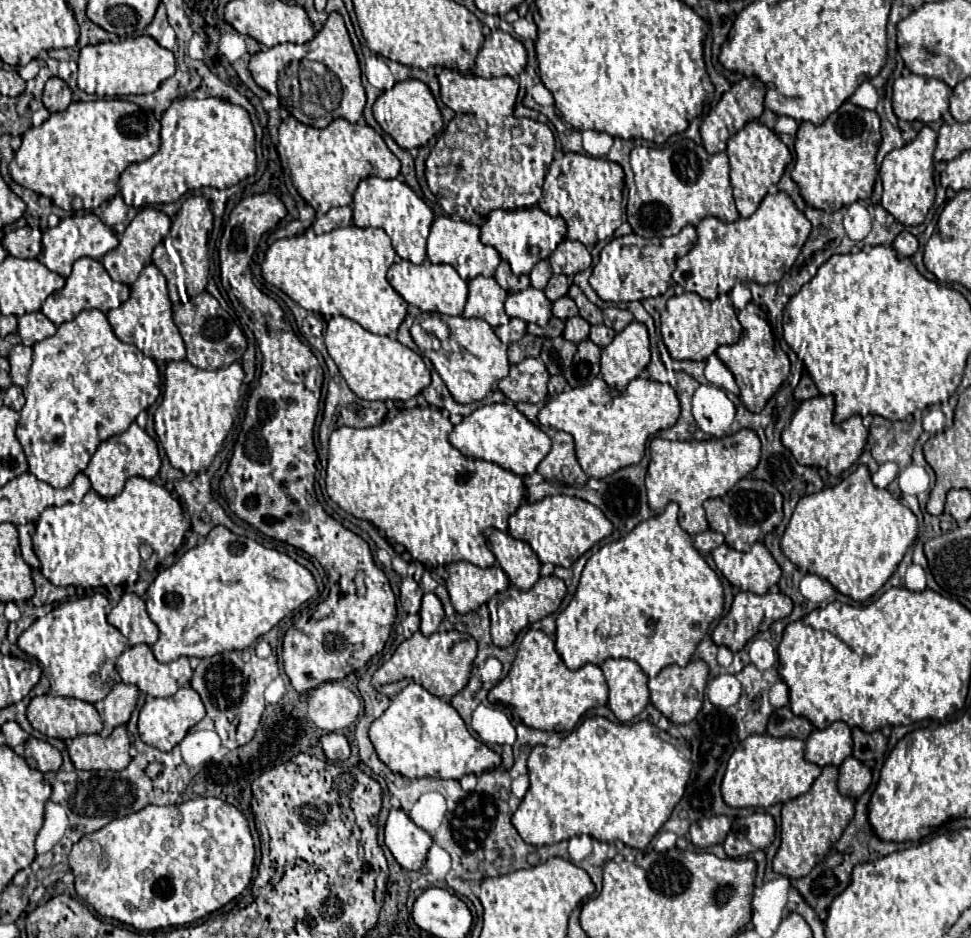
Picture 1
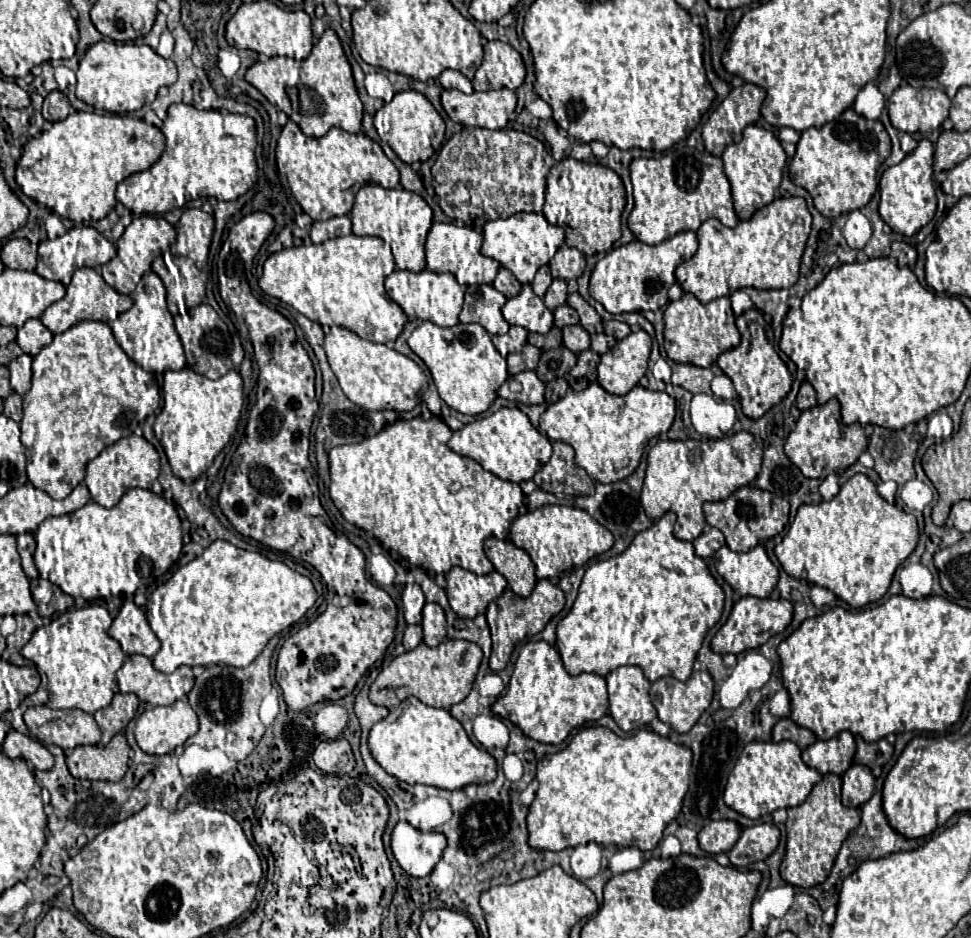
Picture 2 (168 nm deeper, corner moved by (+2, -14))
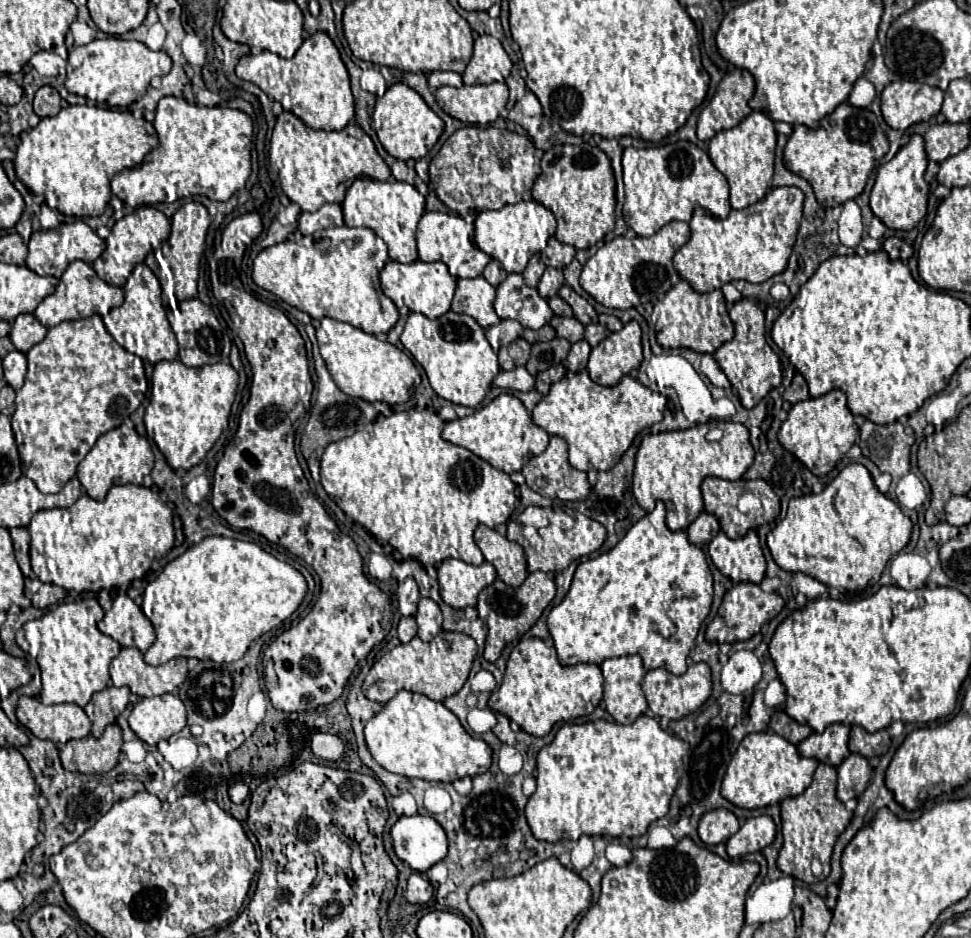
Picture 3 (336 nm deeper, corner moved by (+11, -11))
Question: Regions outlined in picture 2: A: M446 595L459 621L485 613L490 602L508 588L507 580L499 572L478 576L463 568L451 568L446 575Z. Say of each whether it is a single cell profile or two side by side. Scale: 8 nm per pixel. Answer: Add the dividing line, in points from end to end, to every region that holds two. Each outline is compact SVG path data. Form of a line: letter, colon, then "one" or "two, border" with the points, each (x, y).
A: one

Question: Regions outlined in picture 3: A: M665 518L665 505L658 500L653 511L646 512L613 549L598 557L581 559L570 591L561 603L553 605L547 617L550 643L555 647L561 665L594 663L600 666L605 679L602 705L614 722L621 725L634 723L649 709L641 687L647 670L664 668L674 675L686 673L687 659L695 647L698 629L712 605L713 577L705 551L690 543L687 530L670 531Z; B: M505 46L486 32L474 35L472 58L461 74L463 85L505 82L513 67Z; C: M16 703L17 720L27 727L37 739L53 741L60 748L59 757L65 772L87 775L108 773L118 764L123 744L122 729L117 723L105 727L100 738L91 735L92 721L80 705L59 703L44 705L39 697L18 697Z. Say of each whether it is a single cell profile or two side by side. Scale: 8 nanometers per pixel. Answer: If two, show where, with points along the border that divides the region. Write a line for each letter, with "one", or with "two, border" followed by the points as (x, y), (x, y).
A: two, border (599, 665), (606, 658), (612, 656), (636, 653), (647, 669)
B: one
C: two, border (90, 734), (81, 738), (72, 738), (60, 748)

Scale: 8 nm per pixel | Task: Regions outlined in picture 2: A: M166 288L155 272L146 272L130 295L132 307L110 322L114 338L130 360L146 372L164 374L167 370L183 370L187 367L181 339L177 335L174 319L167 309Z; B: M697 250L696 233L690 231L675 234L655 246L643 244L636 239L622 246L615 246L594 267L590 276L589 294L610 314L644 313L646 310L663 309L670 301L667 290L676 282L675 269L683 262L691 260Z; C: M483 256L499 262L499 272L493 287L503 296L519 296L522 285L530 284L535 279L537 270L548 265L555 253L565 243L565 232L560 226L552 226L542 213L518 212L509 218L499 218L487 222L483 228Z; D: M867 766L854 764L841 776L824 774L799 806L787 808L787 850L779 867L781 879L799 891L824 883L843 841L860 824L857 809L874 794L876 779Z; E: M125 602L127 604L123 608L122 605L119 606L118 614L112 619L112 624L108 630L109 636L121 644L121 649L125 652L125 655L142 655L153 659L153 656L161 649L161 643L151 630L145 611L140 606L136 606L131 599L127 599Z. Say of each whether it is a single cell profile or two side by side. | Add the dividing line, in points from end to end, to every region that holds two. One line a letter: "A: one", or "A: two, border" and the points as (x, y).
A: one
B: one
C: two, border (500, 267), (504, 267), (522, 284)
D: two, border (840, 776), (840, 801), (846, 807), (855, 808)
E: one

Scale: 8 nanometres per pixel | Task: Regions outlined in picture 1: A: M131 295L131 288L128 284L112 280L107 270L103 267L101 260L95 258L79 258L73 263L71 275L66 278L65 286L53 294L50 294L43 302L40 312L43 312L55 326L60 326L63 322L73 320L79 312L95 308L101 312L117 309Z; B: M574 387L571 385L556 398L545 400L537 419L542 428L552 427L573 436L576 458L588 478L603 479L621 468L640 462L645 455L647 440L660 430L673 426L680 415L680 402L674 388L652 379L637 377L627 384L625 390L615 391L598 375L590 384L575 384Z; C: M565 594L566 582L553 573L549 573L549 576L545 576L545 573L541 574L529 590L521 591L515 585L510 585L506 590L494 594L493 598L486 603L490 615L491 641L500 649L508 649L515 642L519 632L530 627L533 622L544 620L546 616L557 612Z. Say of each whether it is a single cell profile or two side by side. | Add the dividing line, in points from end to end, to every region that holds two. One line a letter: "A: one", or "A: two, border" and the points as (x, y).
A: one
B: one
C: one

